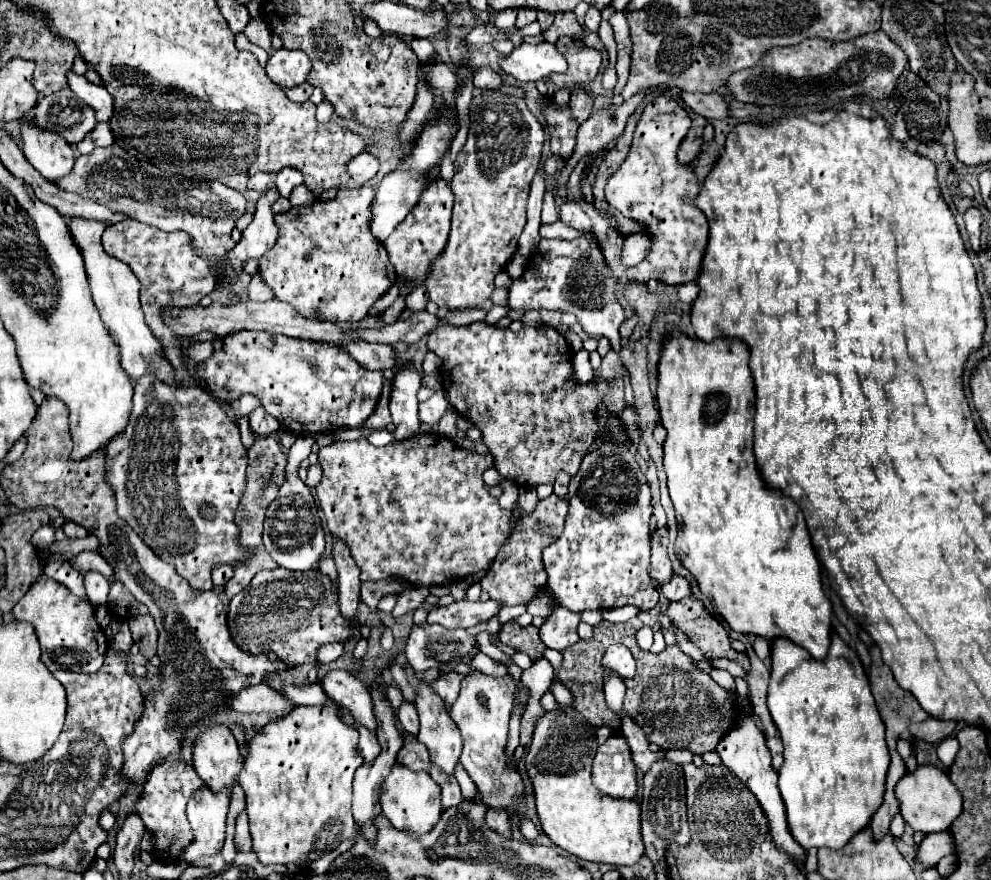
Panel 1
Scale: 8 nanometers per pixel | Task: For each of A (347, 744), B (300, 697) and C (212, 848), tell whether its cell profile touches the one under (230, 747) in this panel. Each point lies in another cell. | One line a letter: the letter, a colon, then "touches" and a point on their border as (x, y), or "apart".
A: touches (240, 770)
B: apart
C: touches (216, 791)

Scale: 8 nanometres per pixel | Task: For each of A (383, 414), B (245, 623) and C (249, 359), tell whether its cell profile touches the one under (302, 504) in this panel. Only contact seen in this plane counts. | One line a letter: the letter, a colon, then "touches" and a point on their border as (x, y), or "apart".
A: apart
B: touches (296, 571)
C: touches (306, 435)

